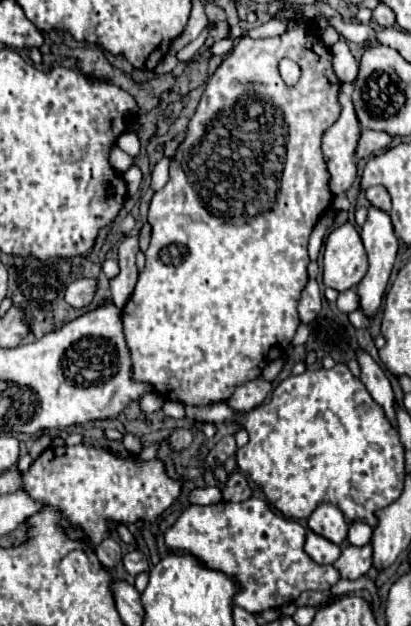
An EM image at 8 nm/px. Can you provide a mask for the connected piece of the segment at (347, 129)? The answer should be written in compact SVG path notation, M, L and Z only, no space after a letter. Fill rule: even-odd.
M343 84L339 90L339 102L343 106L339 120L323 136L323 156L331 172L331 192L347 192L357 180L355 146L359 144L361 126L355 118L355 106L351 102L353 84Z

